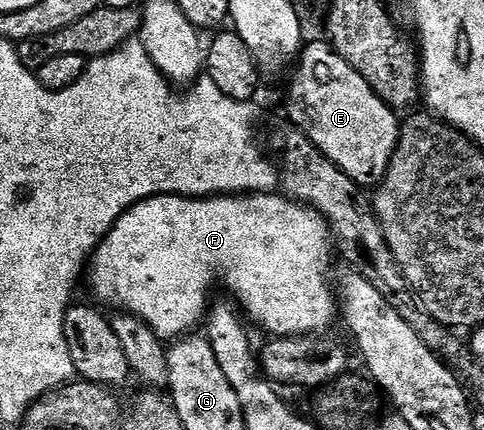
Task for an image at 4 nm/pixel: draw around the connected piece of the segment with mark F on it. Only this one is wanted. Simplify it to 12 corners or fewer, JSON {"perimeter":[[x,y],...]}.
{"perimeter":[[280,192],[159,194],[91,258],[163,339],[217,281],[274,338],[324,334],[335,238]]}

